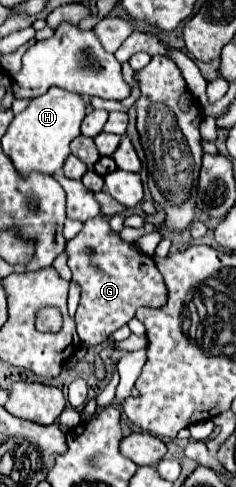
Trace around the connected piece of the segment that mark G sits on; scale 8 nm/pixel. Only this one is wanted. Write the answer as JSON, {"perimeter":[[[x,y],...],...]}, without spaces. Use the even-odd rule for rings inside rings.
{"perimeter":[[[98,215],[84,223],[84,229],[66,243],[68,267],[72,269],[72,281],[82,287],[80,305],[76,311],[76,327],[86,347],[100,345],[114,331],[134,317],[138,307],[160,309],[168,301],[168,287],[154,265],[154,259],[142,255],[134,245],[110,233],[108,221]]]}

